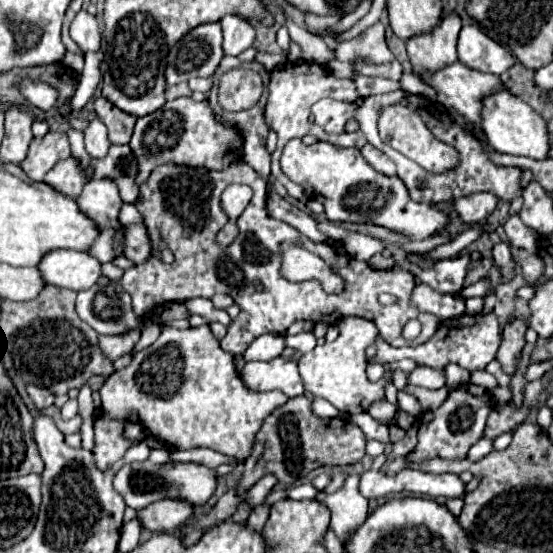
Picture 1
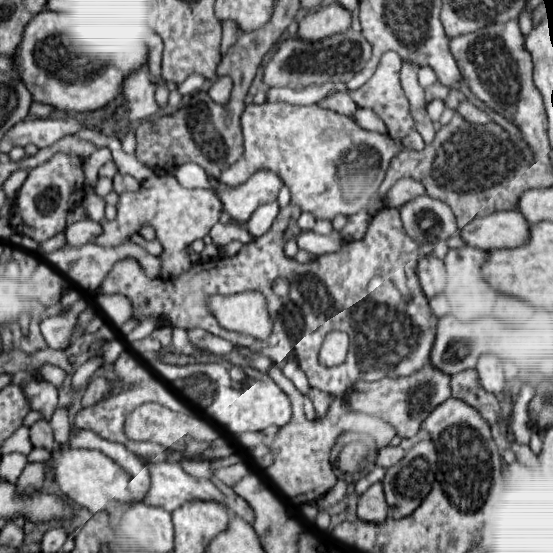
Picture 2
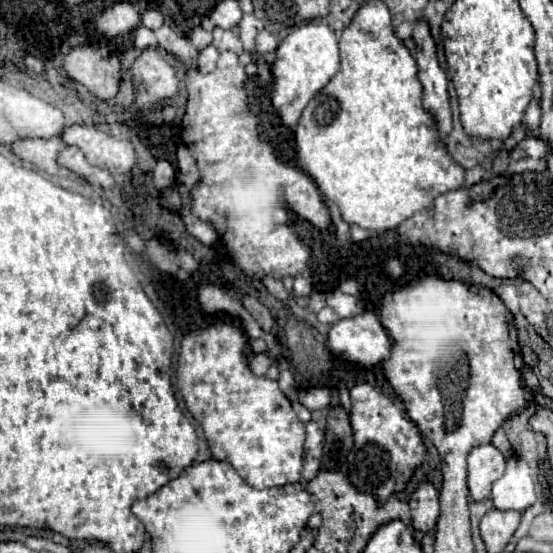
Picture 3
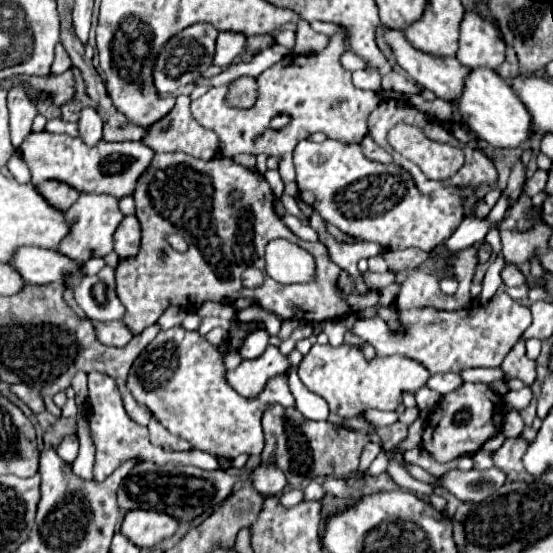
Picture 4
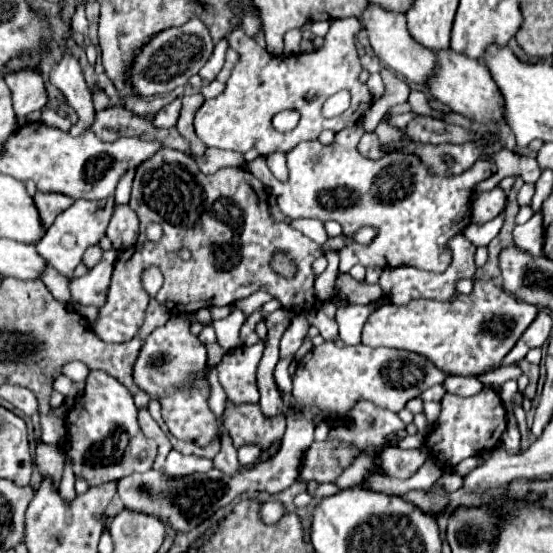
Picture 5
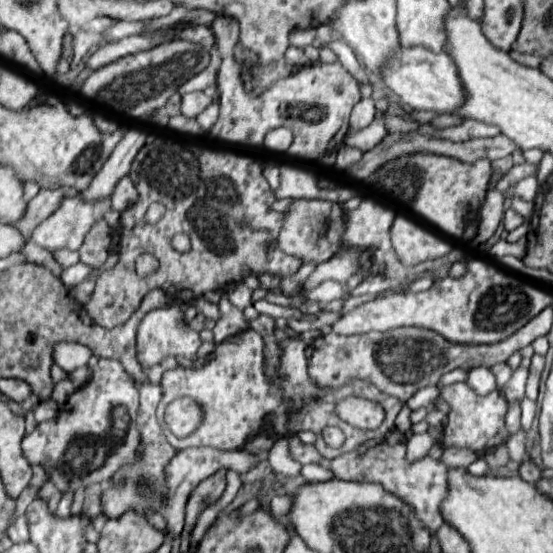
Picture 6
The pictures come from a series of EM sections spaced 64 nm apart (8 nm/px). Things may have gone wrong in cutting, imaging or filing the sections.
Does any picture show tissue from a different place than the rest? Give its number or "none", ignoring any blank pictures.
3

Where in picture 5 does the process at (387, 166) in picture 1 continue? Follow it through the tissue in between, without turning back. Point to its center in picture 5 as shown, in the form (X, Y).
(369, 146)

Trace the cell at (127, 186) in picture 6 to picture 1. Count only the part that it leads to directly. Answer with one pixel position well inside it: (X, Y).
(137, 247)

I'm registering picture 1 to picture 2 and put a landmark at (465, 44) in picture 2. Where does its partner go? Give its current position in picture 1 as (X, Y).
(25, 465)

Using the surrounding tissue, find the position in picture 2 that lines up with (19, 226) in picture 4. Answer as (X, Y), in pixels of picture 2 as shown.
(545, 261)

